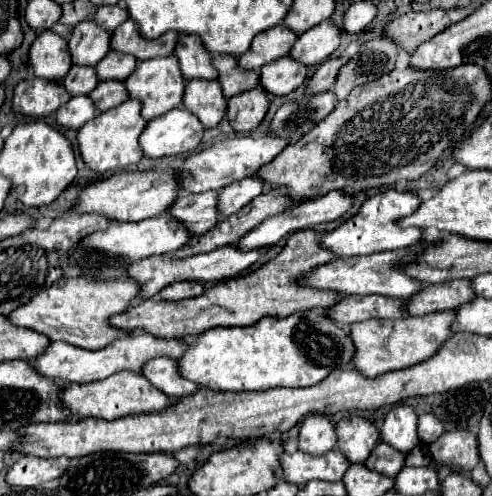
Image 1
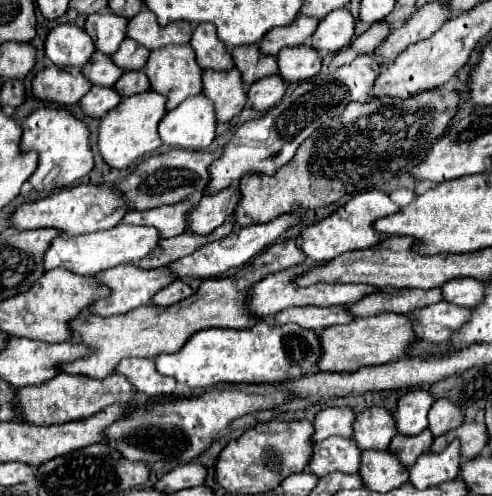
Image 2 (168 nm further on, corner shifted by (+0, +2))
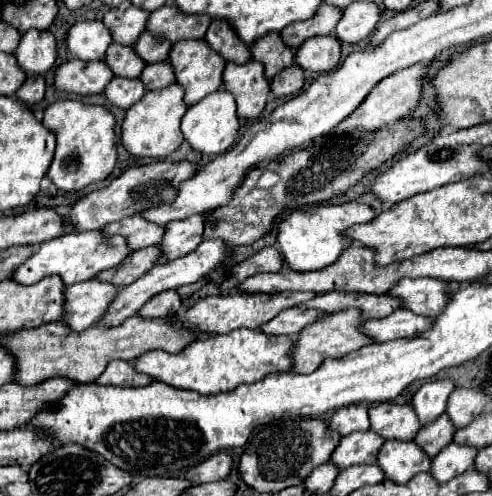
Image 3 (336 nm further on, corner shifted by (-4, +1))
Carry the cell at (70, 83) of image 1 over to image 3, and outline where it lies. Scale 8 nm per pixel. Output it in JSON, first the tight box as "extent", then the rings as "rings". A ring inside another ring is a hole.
{"extent":[106,43,146,77],"rings":[[[112,43],[106,51],[106,63],[116,77],[140,77],[146,61],[136,55],[132,45]]]}

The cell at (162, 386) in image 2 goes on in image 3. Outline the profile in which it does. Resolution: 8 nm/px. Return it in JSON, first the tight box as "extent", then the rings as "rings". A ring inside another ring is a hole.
{"extent":[96,361,152,387],"rings":[[[112,361],[106,371],[96,379],[98,385],[116,385],[116,387],[144,387],[152,379],[140,375],[128,361]]]}

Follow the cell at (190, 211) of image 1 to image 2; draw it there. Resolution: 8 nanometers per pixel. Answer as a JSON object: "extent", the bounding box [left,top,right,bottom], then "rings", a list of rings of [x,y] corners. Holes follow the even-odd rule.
{"extent":[122,200,196,238],"rings":[[[182,200],[178,204],[170,204],[170,206],[156,206],[150,210],[132,210],[130,214],[124,216],[122,222],[126,224],[144,224],[144,226],[154,226],[160,230],[162,238],[172,238],[172,236],[180,236],[186,232],[186,222],[188,222],[188,212],[194,208],[196,204],[192,200]]]}

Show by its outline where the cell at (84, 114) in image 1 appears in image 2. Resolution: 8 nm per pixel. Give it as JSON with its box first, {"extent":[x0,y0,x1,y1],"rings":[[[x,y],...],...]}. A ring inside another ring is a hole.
{"extent":[80,86,120,118],"rings":[[[92,86],[84,98],[80,98],[80,108],[90,118],[102,118],[108,110],[112,110],[120,102],[120,94],[112,88]]]}

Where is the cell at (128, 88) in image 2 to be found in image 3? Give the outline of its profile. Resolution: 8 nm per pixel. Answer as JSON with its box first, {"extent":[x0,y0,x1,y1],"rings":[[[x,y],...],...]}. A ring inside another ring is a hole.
{"extent":[140,61,176,89],"rings":[[[162,61],[162,63],[146,65],[146,69],[142,71],[140,79],[144,81],[146,89],[160,89],[160,87],[172,85],[176,81],[176,75],[172,73],[170,61]]]}

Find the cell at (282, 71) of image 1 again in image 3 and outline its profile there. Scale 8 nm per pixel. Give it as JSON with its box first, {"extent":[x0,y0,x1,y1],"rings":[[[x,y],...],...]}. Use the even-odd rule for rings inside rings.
{"extent":[296,35,340,73],"rings":[[[334,35],[312,37],[296,51],[296,63],[304,71],[326,73],[332,71],[340,61],[340,41]]]}

